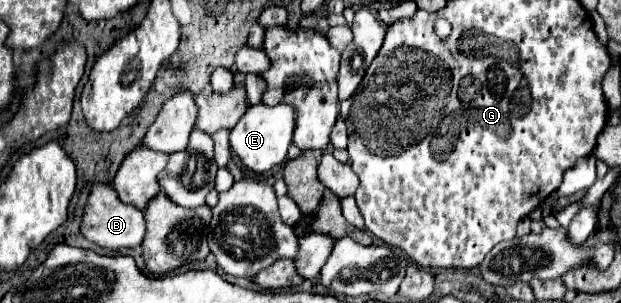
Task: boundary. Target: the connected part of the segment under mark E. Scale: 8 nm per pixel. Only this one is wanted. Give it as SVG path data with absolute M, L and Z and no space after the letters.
M267 104L249 106L249 110L231 130L231 148L249 170L267 172L273 166L279 166L285 162L287 150L293 142L295 120L297 120L295 108L291 106L273 106L273 108Z

